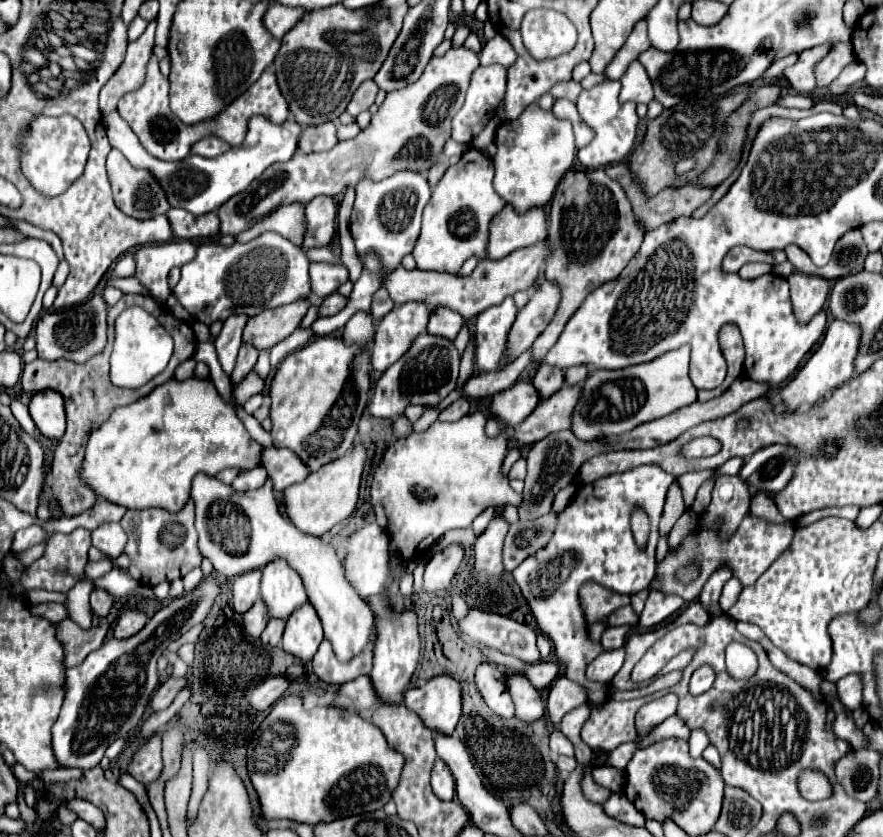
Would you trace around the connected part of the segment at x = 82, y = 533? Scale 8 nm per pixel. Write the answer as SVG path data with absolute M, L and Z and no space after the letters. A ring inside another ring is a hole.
M75 529L73 533L53 533L49 537L49 543L45 547L45 553L41 559L33 561L27 569L25 575L21 577L21 585L25 589L47 589L47 591L61 591L67 593L75 583L85 573L87 565L87 551L91 547L91 533L87 529Z

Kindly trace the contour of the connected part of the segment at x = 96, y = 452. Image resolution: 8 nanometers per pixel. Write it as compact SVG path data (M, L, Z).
M249 373L243 381L231 383L233 401L225 401L215 389L211 379L191 377L185 381L169 379L169 383L155 387L149 395L141 397L137 403L117 407L109 421L101 429L93 431L87 443L83 459L83 479L97 493L99 499L119 503L127 509L147 509L163 507L169 511L179 511L185 505L185 499L191 489L191 481L197 473L217 475L227 467L245 467L253 469L261 461L263 447L251 439L243 421L237 417L237 407L241 407L251 395L263 391L263 379L255 373Z

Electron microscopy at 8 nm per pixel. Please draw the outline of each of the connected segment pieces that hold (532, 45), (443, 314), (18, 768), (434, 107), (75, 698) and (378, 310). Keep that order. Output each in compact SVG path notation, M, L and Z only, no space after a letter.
M533 9L521 21L521 37L533 59L553 59L575 47L575 25L557 11Z
M435 307L433 315L429 319L427 331L431 335L439 335L439 337L445 337L449 341L455 341L457 333L461 331L463 325L465 325L465 319L457 311L449 311L445 307Z
M16 763L13 766L13 773L16 779L22 784L27 784L37 778L37 774L35 772L24 769L23 765L19 763Z
M453 47L441 57L433 55L415 83L385 97L379 111L371 117L371 123L355 139L341 141L325 153L299 151L289 163L275 163L265 175L249 185L249 191L231 197L225 207L219 207L217 215L221 219L221 233L239 235L257 221L269 217L271 211L281 205L309 203L317 195L339 197L349 187L355 189L363 177L381 181L397 171L427 173L443 159L443 147L451 137L451 119L461 109L471 73L477 67L479 57L465 47Z
M213 571L213 575L205 577L197 589L185 593L179 599L171 599L171 603L167 603L159 611L155 611L155 615L147 621L147 625L139 633L135 633L129 639L121 639L121 641L109 639L97 651L89 653L81 665L67 669L67 673L65 673L67 675L65 703L63 703L63 709L61 709L57 723L53 725L53 753L55 753L55 759L59 761L61 767L81 767L81 769L97 767L105 755L105 749L115 739L127 737L141 723L145 709L149 705L149 699L159 685L157 659L161 657L161 653L165 651L165 647L171 641L179 639L191 627L203 623L203 619L209 615L213 603L217 601L217 597L221 593L221 585L223 585L221 579L217 579L215 571Z
M383 287L373 295L373 301L371 301L371 316L374 320L380 320L393 309L395 303L393 303L387 295L389 295L389 293L387 293Z

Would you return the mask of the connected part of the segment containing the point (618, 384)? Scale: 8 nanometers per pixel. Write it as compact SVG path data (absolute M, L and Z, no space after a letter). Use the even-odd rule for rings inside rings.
M683 345L679 349L659 355L657 359L653 359L649 363L639 363L639 365L631 365L631 367L617 369L617 371L605 371L605 369L591 371L583 383L583 397L573 415L571 429L577 437L581 437L585 441L607 437L607 435L621 435L625 431L631 431L637 423L647 423L649 419L669 415L669 413L677 411L679 407L693 403L695 399L697 399L697 389L693 387L693 383L689 379L689 345Z

